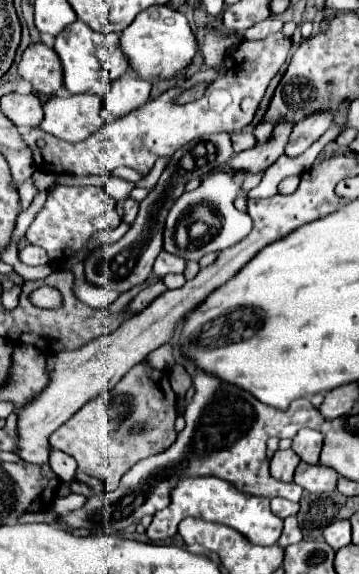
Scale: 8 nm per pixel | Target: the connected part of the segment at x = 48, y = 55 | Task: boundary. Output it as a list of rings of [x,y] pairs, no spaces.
[[[33,43],[25,49],[19,61],[19,75],[33,85],[41,95],[55,95],[63,87],[63,69],[55,51],[43,43]]]

